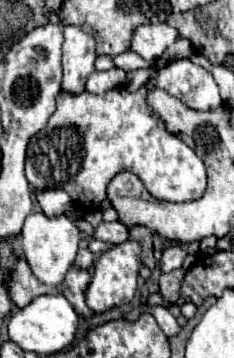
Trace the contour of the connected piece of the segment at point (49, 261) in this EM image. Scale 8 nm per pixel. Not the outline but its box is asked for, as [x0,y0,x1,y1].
[22,212,80,286]

